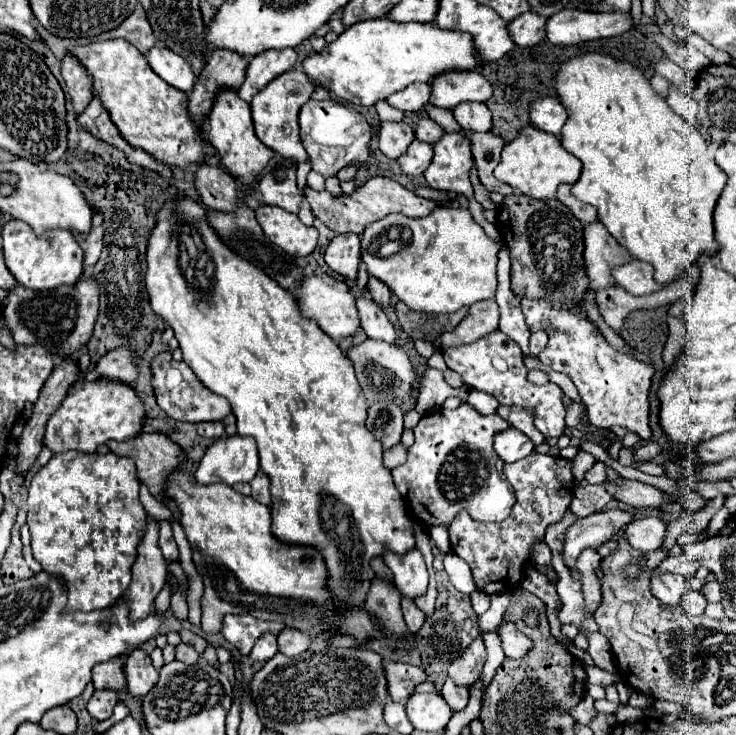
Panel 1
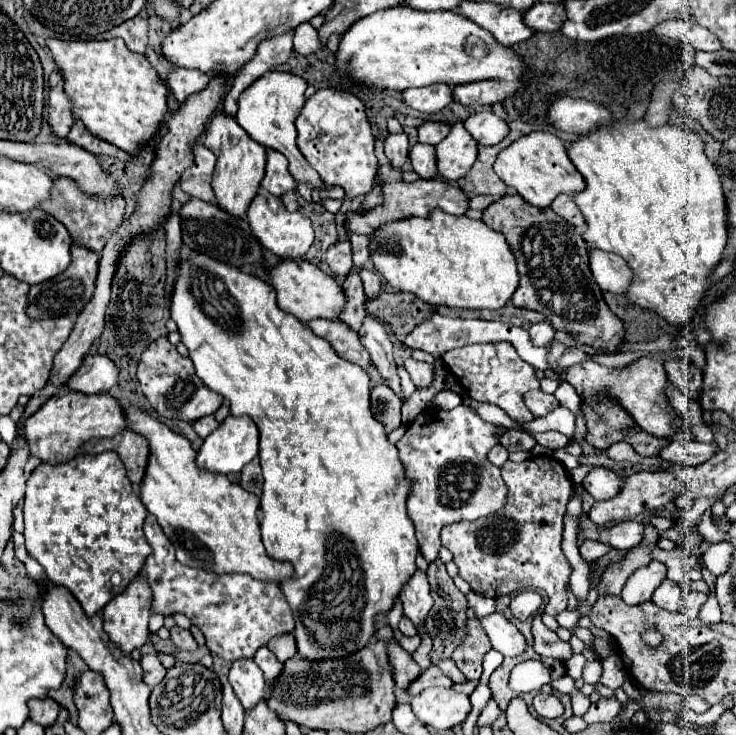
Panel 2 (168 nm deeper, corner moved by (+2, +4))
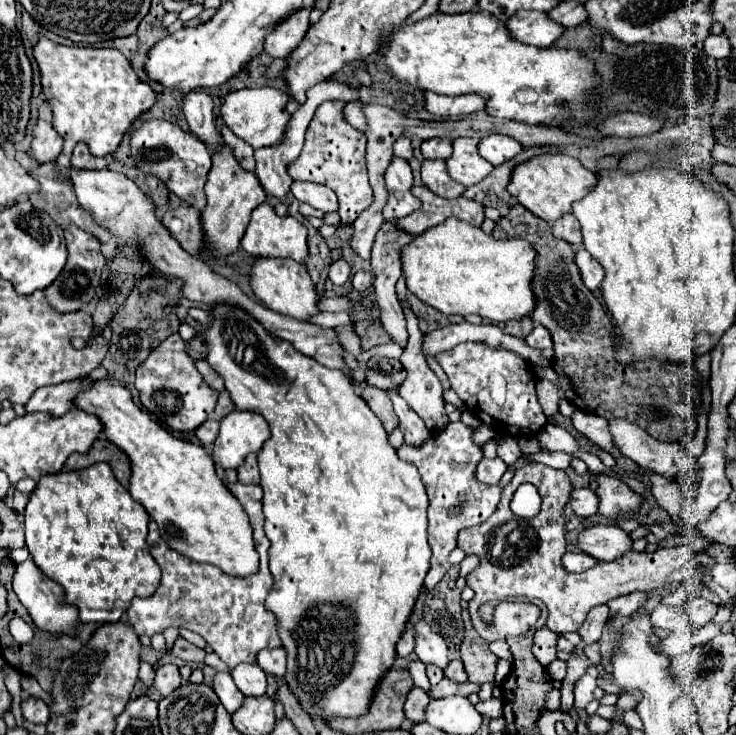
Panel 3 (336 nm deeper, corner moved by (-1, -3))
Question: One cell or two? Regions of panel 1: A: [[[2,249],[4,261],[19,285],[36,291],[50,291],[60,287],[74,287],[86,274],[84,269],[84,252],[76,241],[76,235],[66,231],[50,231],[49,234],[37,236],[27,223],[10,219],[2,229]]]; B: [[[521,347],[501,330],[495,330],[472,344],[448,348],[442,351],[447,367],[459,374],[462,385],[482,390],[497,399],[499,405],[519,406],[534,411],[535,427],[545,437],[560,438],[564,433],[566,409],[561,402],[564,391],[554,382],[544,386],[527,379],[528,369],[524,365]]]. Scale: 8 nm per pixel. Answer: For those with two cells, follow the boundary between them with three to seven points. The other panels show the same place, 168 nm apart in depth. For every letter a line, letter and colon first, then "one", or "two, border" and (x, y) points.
A: one
B: one

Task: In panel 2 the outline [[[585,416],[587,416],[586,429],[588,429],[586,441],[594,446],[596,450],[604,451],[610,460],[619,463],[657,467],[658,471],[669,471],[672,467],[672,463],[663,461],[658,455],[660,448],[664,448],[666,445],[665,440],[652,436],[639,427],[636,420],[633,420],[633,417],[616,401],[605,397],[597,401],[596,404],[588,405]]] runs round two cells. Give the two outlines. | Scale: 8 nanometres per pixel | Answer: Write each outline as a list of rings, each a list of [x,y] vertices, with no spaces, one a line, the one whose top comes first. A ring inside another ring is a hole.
[[[608,397],[588,405],[585,416],[586,441],[598,451],[605,451],[614,442],[624,441],[631,444],[637,454],[652,457],[658,456],[660,448],[666,445],[665,440],[639,427],[622,406]]]
[[[624,441],[614,442],[614,444],[608,446],[608,449],[605,449],[604,453],[610,460],[614,460],[614,462],[657,467],[658,471],[669,471],[672,467],[672,463],[663,461],[659,455],[646,457],[637,454],[633,446]]]

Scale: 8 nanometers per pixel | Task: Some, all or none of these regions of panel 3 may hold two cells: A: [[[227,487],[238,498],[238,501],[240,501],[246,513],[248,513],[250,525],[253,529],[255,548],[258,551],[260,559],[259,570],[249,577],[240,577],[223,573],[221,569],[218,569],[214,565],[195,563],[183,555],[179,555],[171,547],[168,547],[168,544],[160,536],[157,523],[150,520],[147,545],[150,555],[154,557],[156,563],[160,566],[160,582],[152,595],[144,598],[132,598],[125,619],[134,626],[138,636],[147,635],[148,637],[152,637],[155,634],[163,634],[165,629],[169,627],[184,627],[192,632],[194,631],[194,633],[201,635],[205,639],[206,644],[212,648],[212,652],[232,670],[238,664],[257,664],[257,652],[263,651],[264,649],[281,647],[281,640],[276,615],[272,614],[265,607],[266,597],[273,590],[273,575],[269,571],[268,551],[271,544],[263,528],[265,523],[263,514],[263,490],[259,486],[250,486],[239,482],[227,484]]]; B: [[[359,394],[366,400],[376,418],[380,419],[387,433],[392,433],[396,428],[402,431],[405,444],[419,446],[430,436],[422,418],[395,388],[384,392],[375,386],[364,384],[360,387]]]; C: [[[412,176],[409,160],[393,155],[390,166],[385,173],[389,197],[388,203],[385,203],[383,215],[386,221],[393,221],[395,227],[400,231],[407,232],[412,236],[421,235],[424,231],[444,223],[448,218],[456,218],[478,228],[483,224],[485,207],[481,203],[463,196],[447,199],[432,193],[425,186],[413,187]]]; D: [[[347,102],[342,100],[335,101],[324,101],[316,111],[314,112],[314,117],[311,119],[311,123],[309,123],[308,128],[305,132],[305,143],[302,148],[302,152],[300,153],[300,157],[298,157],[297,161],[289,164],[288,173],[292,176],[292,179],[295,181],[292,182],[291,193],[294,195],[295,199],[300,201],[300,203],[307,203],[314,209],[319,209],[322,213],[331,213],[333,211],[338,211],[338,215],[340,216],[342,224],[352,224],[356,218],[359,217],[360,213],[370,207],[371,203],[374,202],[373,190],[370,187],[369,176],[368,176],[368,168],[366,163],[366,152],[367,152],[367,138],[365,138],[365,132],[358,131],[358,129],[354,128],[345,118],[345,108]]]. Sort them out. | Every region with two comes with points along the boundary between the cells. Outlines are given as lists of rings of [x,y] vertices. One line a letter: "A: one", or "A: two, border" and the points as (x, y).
A: one
B: two, border (386, 392), (393, 410), (399, 427)
C: two, border (413, 187), (411, 191), (420, 201), (419, 206), (410, 214), (392, 220)
D: two, border (295, 180), (320, 182), (329, 186), (335, 192), (338, 202), (337, 210)

